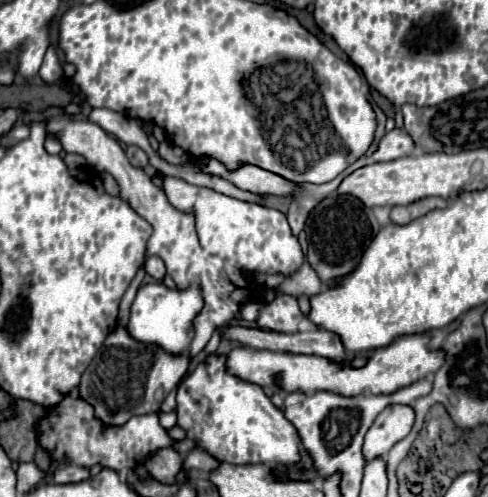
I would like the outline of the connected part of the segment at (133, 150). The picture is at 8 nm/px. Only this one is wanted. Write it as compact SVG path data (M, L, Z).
M134 145L126 147L126 157L128 157L128 161L132 163L132 167L144 169L144 167L148 165L148 157L146 157L146 153L144 153L140 147L134 147Z

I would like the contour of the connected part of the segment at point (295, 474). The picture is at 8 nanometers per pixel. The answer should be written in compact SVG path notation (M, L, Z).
M304 447L300 449L300 455L302 455L302 459L294 465L280 465L280 467L272 469L274 477L278 481L312 481L312 479L320 477L314 467L312 455Z

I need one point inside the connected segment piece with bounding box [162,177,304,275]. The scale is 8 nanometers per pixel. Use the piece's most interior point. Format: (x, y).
(258, 238)

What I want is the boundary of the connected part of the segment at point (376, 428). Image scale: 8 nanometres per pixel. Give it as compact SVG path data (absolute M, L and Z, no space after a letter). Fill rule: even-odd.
M388 405L364 437L364 457L374 459L386 455L394 443L410 433L414 417L412 405Z

